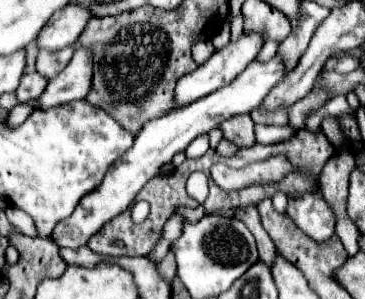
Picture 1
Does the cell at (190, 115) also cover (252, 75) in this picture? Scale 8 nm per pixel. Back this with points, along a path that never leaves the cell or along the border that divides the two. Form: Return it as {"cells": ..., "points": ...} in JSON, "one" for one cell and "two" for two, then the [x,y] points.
{"cells":"one","points":[[223,102]]}

